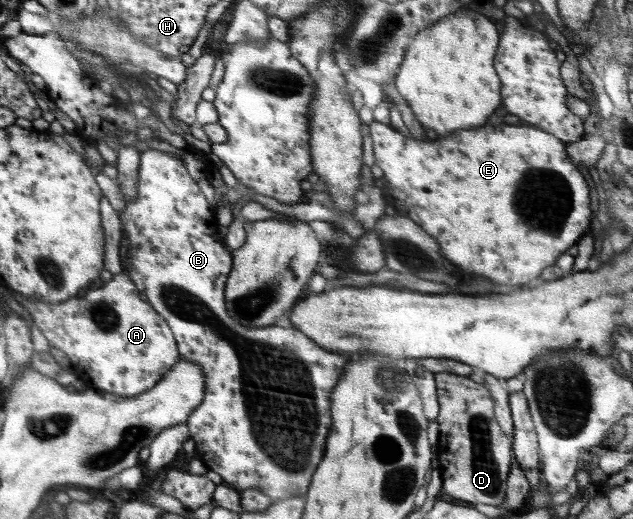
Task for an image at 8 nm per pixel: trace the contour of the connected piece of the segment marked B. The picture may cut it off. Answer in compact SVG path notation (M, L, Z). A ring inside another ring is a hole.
M147 150L140 154L140 166L138 169L137 199L126 199L125 209L120 213L121 221L124 223L124 234L129 241L129 251L127 253L128 266L123 271L135 280L136 287L148 296L148 302L159 312L164 320L167 321L169 328L175 333L176 343L179 345L180 357L184 360L195 362L201 366L207 380L207 393L204 394L204 401L200 406L192 411L187 418L186 424L190 433L190 438L195 441L197 457L203 462L208 471L219 473L222 483L231 489L261 490L268 495L273 502L280 499L287 499L294 495L306 495L312 483L313 471L317 469L319 461L323 459L325 451L325 441L331 429L331 393L335 390L335 385L340 381L341 365L345 369L347 357L322 348L320 344L309 339L303 332L297 331L288 325L273 325L264 328L245 328L227 311L226 306L226 287L229 274L232 273L232 253L226 250L224 244L218 239L219 226L217 225L216 210L210 207L209 201L201 193L198 183L189 175L187 166L180 156L173 155L171 152L159 150Z

